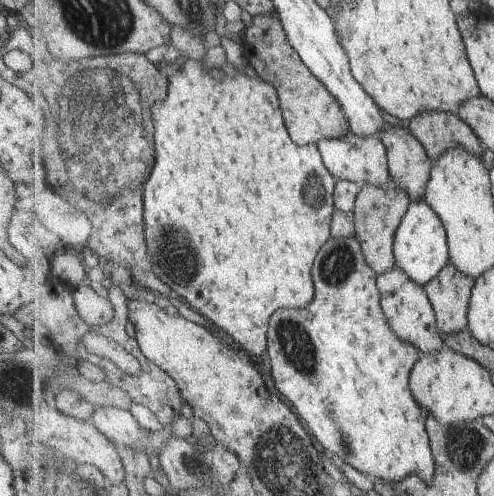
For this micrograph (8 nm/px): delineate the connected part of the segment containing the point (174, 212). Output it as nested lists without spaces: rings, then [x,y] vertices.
[[[185,58],[185,63],[179,68],[178,74],[169,78],[168,93],[165,100],[154,104],[155,144],[157,144],[157,164],[146,182],[144,192],[144,220],[146,222],[147,246],[152,258],[152,271],[167,286],[172,294],[184,298],[192,309],[203,317],[211,320],[220,330],[232,336],[234,345],[244,354],[261,356],[268,350],[268,328],[271,317],[282,308],[302,309],[311,304],[316,293],[314,276],[312,275],[322,246],[332,237],[329,230],[329,218],[334,218],[336,206],[333,206],[333,190],[336,189],[337,178],[329,172],[322,152],[315,143],[299,146],[288,132],[284,123],[280,96],[277,89],[261,77],[249,77],[240,70],[234,76],[226,76],[219,80],[203,64]]]

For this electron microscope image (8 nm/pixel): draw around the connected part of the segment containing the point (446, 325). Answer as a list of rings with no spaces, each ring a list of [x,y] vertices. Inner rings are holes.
[[[449,264],[424,288],[434,305],[438,329],[453,335],[469,328],[468,312],[476,280]]]

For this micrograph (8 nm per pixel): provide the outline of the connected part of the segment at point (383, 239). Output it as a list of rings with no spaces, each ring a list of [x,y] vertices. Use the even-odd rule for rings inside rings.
[[[362,186],[362,191],[356,200],[354,215],[356,216],[356,231],[354,235],[361,243],[367,262],[374,268],[377,276],[389,271],[396,265],[394,242],[399,226],[407,212],[410,211],[411,198],[404,190],[383,190],[383,187]]]

